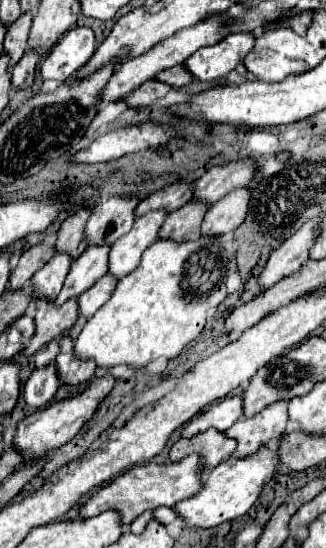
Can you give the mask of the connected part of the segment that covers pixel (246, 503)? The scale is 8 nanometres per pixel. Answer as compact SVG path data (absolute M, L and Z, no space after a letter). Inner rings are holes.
M268 444L260 446L258 452L246 456L246 458L230 458L230 460L222 462L220 466L206 470L202 474L202 482L204 482L202 492L188 500L178 502L176 510L190 526L200 526L200 528L212 528L222 522L240 518L260 498L262 488L278 474L278 466L280 466L278 448L270 448Z

